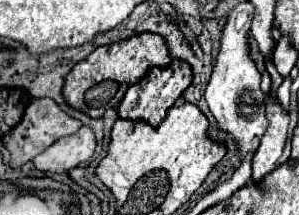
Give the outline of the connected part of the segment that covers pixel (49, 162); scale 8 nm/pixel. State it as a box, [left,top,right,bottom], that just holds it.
[33,127,95,173]

